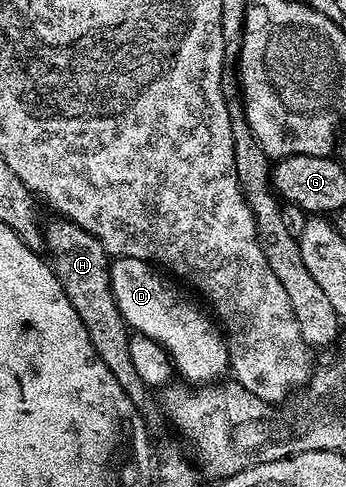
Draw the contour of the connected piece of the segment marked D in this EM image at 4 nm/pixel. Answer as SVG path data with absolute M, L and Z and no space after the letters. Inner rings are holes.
M117 257L109 264L108 270L118 311L122 311L122 319L129 330L146 335L163 346L175 372L179 376L181 373L185 377L181 378L189 386L200 387L205 383L219 382L229 372L225 334L207 312L204 314L200 310L201 302L195 296L187 297L171 276L142 259Z

